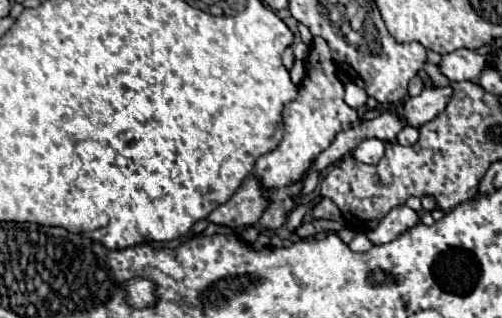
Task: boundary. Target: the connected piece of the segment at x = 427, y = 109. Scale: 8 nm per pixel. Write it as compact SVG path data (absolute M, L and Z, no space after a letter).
M427 80L423 92L417 98L409 98L405 102L401 120L407 126L421 128L425 122L433 120L439 112L445 110L449 96L451 96L451 88L433 88L433 84Z

